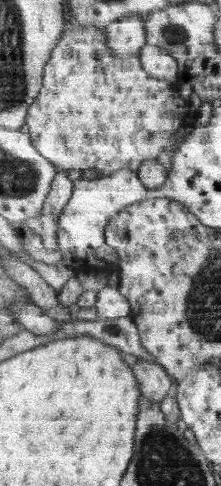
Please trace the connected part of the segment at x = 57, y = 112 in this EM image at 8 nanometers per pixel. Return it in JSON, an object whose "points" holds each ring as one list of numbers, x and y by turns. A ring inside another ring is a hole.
{"points":[[72,24,67,27,60,43,53,49,51,58,44,70,44,84,41,89,39,98,36,99,37,104,33,104,28,110,28,118,26,124,29,127,29,134,32,138,33,144,36,145,38,151,45,156,45,159,53,162,58,169,67,170,89,170,89,172,100,172,103,176,115,174,118,171,133,170,138,172,140,167,149,161,157,160,157,156,173,146,174,142,179,141,179,132,183,129,183,122,185,122,185,100,177,94,175,86,172,82,167,84,163,79,151,77,144,69,142,60,139,56,132,57,118,57,114,55,112,48,108,45,108,38,104,29,96,26,81,26,79,24]]}

